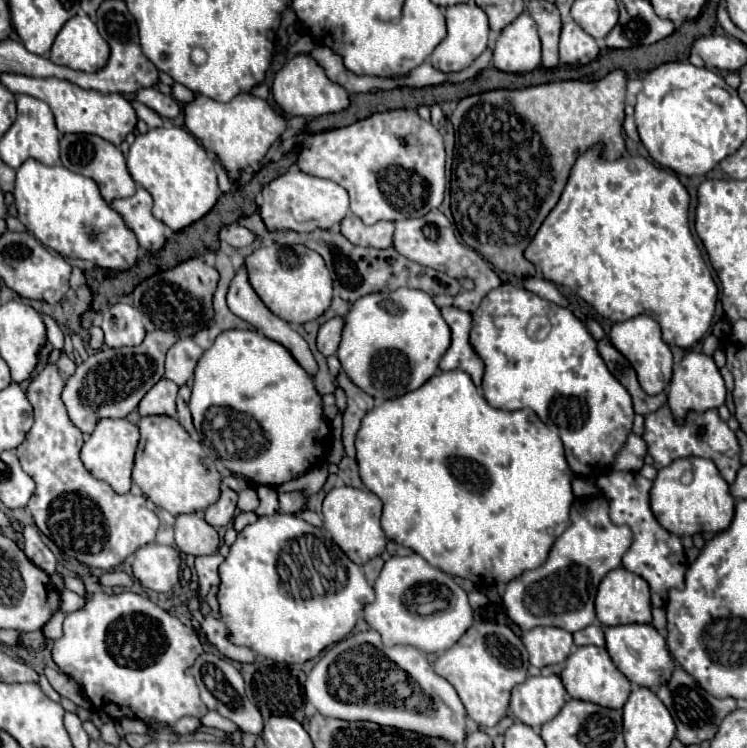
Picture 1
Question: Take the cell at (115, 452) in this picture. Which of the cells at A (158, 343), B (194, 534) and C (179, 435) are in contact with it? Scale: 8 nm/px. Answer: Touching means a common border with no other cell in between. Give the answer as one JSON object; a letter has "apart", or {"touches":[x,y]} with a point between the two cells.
{"A":{"touches":[103,418]},"B":"apart","C":{"touches":[134,455]}}

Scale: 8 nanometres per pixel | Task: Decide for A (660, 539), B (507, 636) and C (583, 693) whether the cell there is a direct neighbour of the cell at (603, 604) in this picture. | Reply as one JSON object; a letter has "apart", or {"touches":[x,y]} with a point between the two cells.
{"A":{"touches":[644,580]},"B":"apart","C":"apart"}

